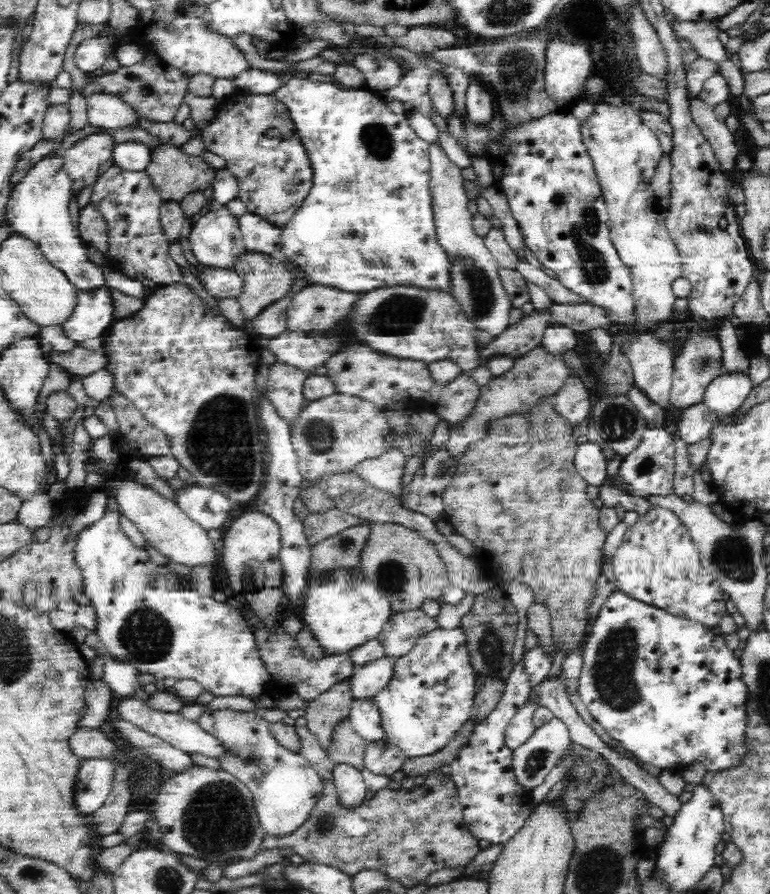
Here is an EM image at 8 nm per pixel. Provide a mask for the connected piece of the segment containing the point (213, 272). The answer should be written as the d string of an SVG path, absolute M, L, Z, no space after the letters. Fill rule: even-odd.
M205 267L200 274L202 288L216 298L238 298L242 294L243 278L232 268Z

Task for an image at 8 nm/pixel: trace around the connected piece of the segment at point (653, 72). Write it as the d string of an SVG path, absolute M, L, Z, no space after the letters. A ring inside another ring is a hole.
M640 6L632 8L629 32L640 62L642 73L648 74L658 80L666 81L670 74L667 56L660 44L656 29L648 23L646 15Z

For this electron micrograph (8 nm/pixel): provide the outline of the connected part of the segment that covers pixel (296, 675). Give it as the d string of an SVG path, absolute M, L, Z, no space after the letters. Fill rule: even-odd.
M261 621L257 622L253 627L253 635L260 658L271 676L265 691L266 696L271 699L278 699L280 691L287 690L298 693L308 702L313 701L334 687L337 682L351 677L355 671L356 666L350 660L348 653L327 654L320 660L306 658L296 637L290 635L280 621L277 621L276 628L267 628Z

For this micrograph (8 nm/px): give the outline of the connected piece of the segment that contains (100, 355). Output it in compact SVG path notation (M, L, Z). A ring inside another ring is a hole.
M77 344L73 350L66 352L52 349L45 356L50 363L64 368L67 373L78 378L90 376L93 372L104 369L106 362L108 362L106 355L104 355L104 349L91 351L80 344Z

